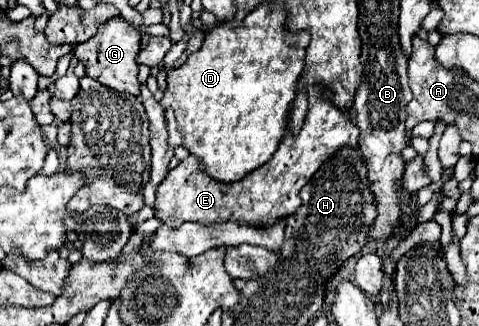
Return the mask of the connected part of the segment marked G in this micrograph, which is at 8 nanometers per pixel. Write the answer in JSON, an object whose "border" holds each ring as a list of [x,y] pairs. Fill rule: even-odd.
{"border":[[[122,16],[118,18],[110,18],[108,22],[104,22],[100,26],[100,30],[96,32],[94,38],[78,44],[74,48],[74,58],[78,62],[84,62],[86,66],[86,74],[94,80],[98,80],[100,84],[120,90],[120,92],[128,92],[128,94],[140,94],[140,84],[138,84],[138,64],[136,64],[136,54],[140,50],[140,32],[136,26],[132,26],[128,20],[124,20]]]}

